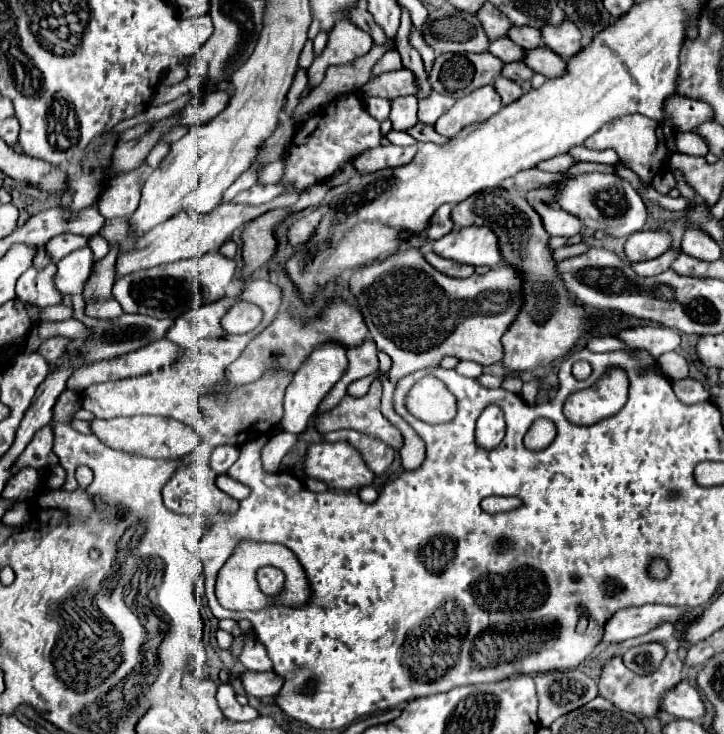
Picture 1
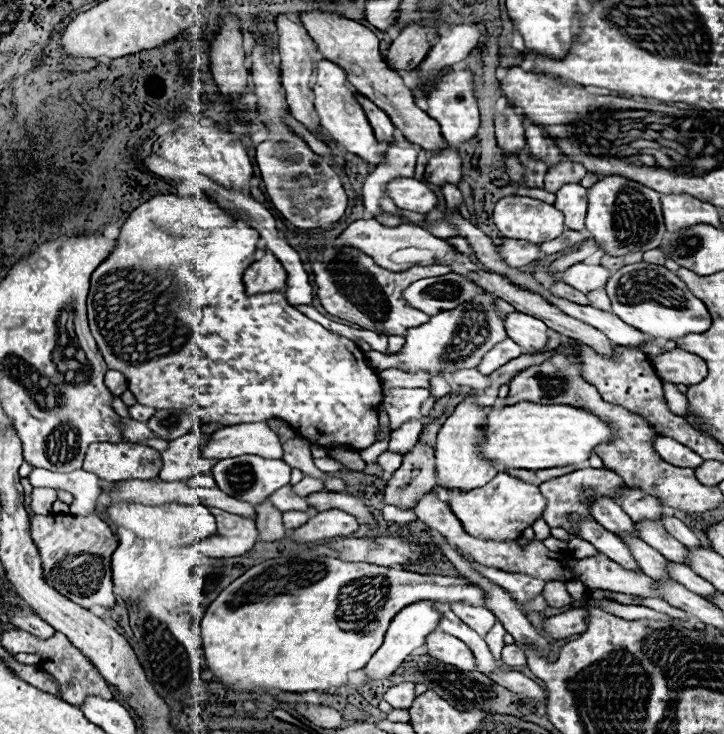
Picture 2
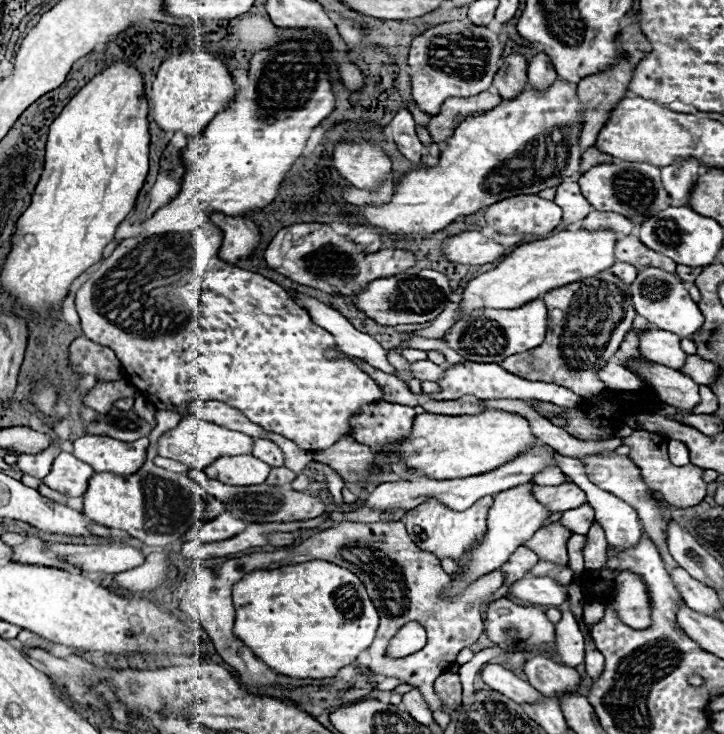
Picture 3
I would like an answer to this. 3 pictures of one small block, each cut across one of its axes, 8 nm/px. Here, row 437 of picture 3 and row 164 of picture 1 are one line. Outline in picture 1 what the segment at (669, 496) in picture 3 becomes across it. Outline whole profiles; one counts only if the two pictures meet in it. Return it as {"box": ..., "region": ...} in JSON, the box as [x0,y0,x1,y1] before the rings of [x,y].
{"box":[584,114,666,182],"region":[[[642,114],[620,116],[620,118],[612,120],[610,124],[606,124],[604,128],[600,128],[600,132],[592,134],[584,142],[584,146],[590,150],[606,150],[606,148],[616,150],[616,154],[620,156],[620,160],[624,160],[628,164],[628,168],[632,168],[644,182],[652,182],[652,178],[658,172],[662,172],[664,160],[666,160],[664,132],[660,132],[660,138],[658,138],[658,130],[660,130],[660,124],[656,124],[656,120],[646,118]]]}

